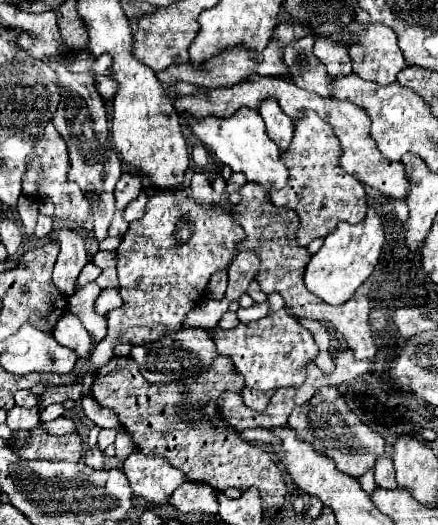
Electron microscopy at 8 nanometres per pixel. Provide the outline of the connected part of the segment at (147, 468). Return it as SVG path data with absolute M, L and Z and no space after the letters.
M139 450L129 454L123 462L123 470L133 494L155 506L167 504L175 488L187 482L185 474L173 468L165 458L147 458Z

